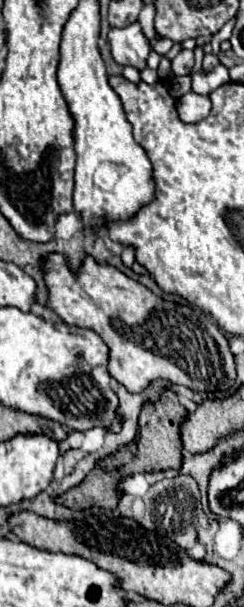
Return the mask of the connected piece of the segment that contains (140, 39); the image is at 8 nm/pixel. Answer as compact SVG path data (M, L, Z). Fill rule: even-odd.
M129 23L127 27L111 27L109 45L113 59L121 65L133 65L137 69L145 67L145 59L149 55L149 41L141 33L139 23Z

